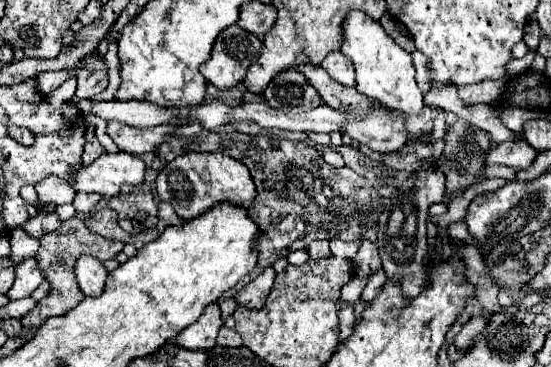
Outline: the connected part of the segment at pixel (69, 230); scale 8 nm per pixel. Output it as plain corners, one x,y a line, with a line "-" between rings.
76,214
74,218
62,222
62,226
56,230
56,232
48,232
40,238
40,248
36,250
34,258
40,266
40,272
44,274
44,278
50,282
50,294
40,300
36,304
36,308
26,314
22,318
22,326
24,326
24,332
30,330
30,328
38,328
42,322
46,322
50,316
62,316
66,314
68,310
72,310
74,306
78,306
78,302
84,298
78,282
76,282
76,276
74,276
74,264
76,260
82,256
82,254
90,254
90,256
96,256
98,260
110,260
110,258
116,258
116,254
124,248
122,242
114,242
114,240
106,240
102,236
98,236
96,232
88,230
86,224
84,224
84,216
82,214

